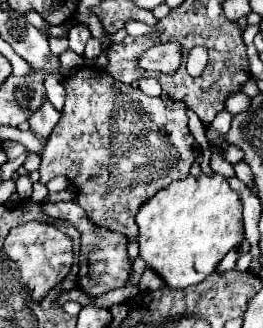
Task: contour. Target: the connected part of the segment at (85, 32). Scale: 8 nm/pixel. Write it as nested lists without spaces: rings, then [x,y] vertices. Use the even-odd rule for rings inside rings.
[[[73,25],[69,29],[69,47],[71,47],[71,51],[75,51],[77,55],[83,55],[85,43],[89,41],[89,37],[91,37],[91,33],[85,25]]]

